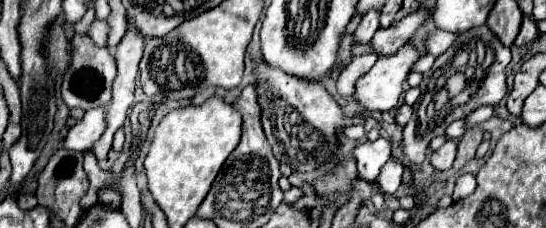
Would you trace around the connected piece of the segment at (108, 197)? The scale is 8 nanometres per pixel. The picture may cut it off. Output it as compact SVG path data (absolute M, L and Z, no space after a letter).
M101 189L97 203L103 205L103 207L107 207L107 209L117 211L119 205L121 205L121 195L117 191L111 191L111 189Z

